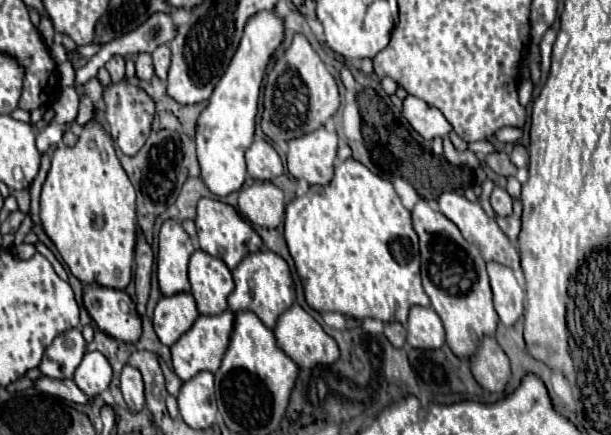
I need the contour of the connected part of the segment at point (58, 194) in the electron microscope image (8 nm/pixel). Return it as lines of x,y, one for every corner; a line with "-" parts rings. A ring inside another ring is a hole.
98,109
84,125
76,147
54,151
48,177
42,185
40,221
42,229
52,239
76,279
82,283
98,283
110,289
126,289
132,279
132,261
136,249
136,193
120,165
120,159
116,157
110,133
100,123

